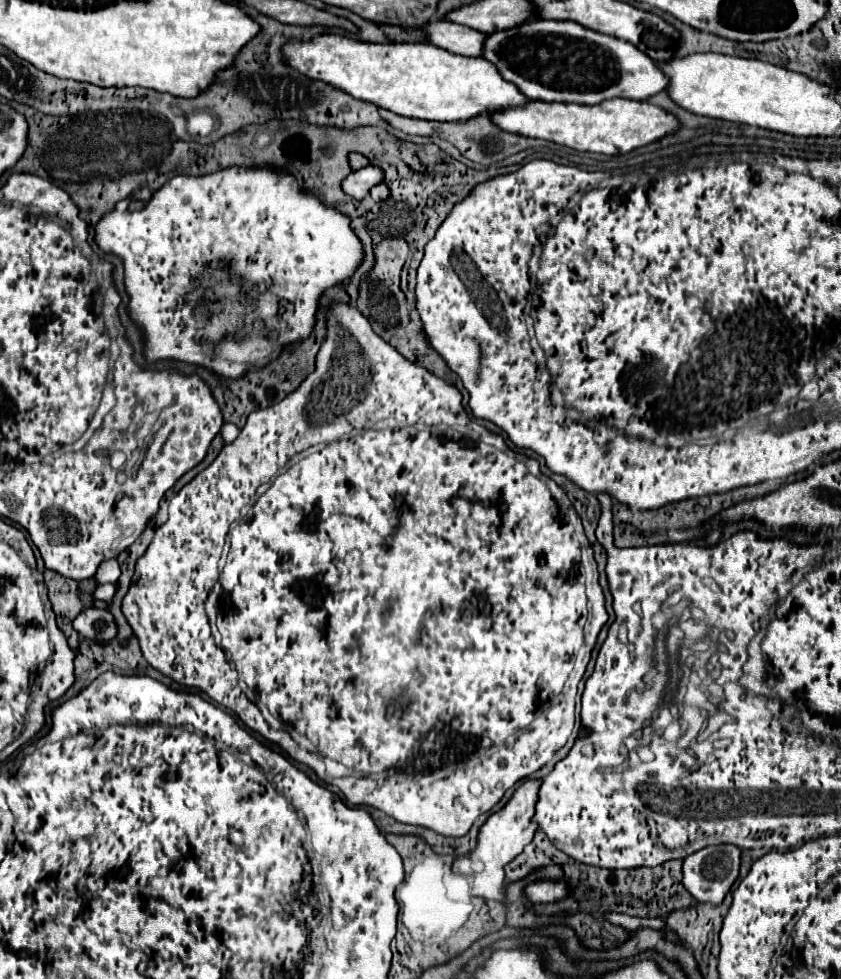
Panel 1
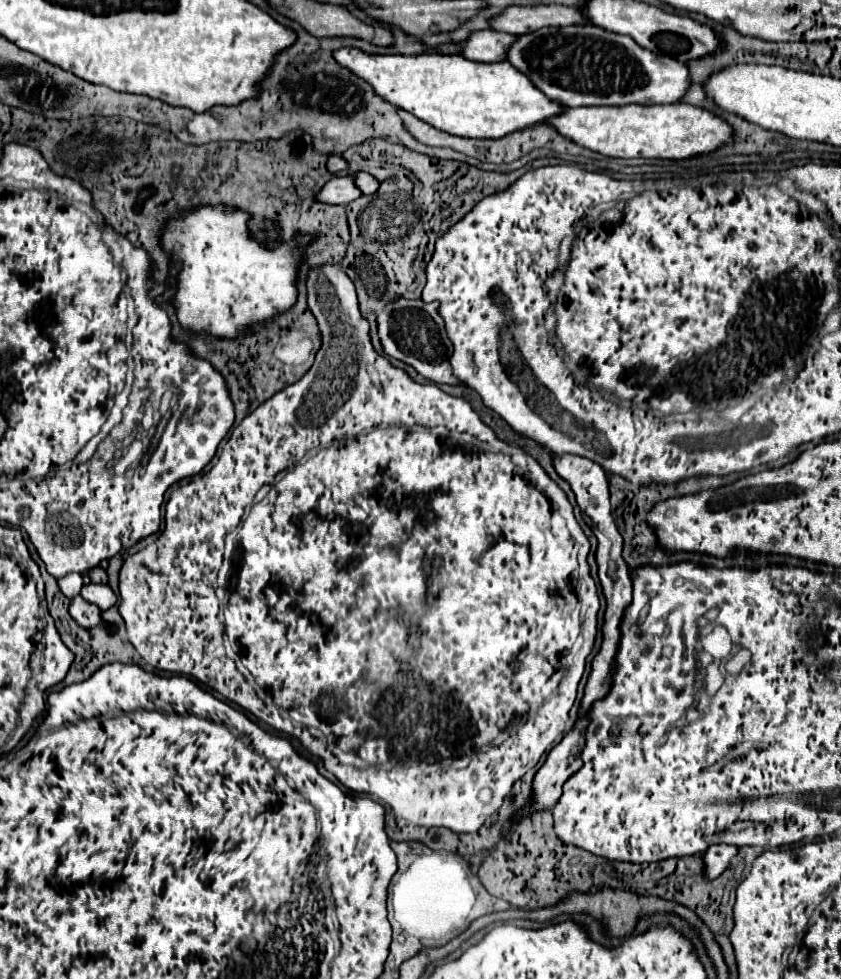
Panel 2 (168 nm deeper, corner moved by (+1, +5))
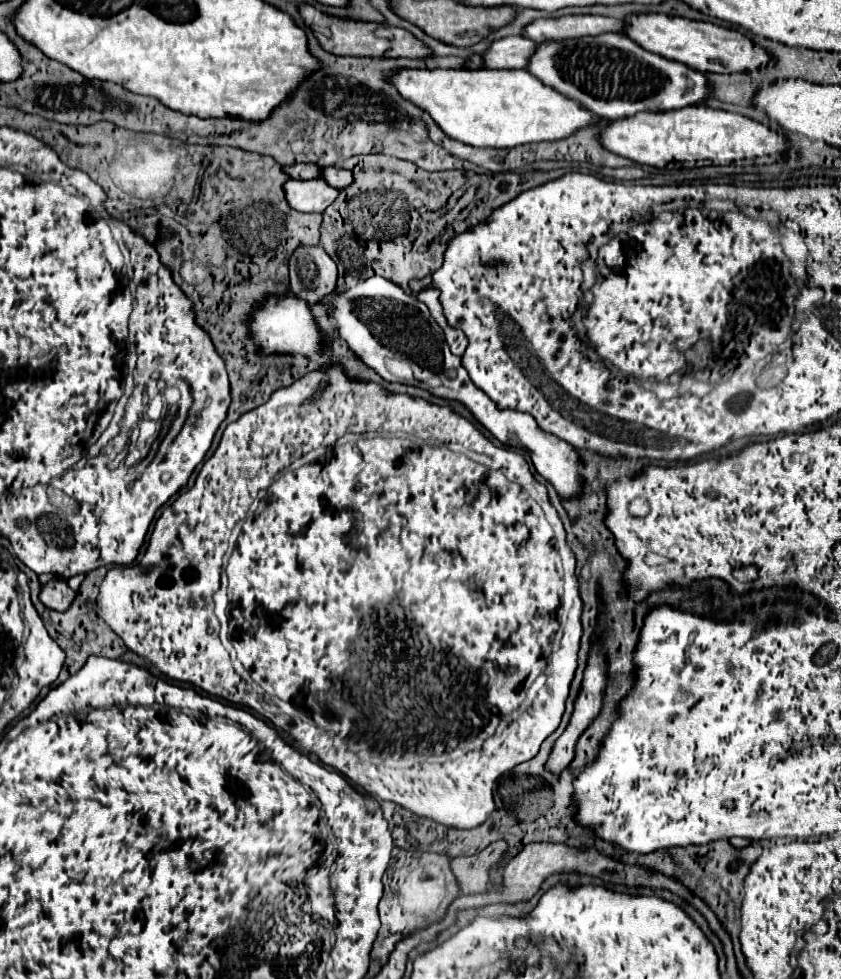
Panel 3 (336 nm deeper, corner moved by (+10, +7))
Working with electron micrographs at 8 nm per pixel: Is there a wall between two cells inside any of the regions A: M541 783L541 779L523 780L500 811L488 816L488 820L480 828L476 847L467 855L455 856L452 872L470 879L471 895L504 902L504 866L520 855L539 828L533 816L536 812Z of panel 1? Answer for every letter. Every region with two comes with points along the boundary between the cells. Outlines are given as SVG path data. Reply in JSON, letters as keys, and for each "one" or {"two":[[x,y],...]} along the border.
{"A":"one"}

